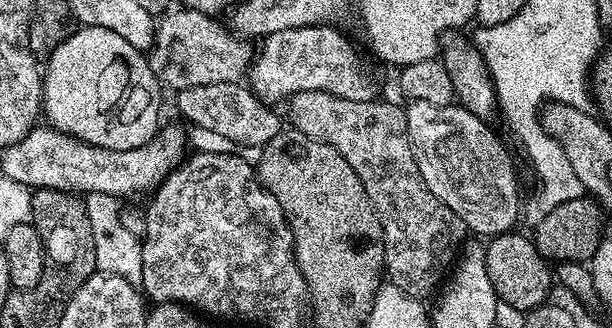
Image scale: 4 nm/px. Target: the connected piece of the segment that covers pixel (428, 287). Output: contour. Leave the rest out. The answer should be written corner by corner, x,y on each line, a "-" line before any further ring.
300,92
288,97
286,104
284,119
290,120
296,131
339,150
347,158
347,166
359,174
385,238
384,275
388,283
399,286
408,296
425,298
446,279
466,243
467,229
459,214
439,202
423,182
407,134
405,108
384,104
380,98
355,102
326,92

